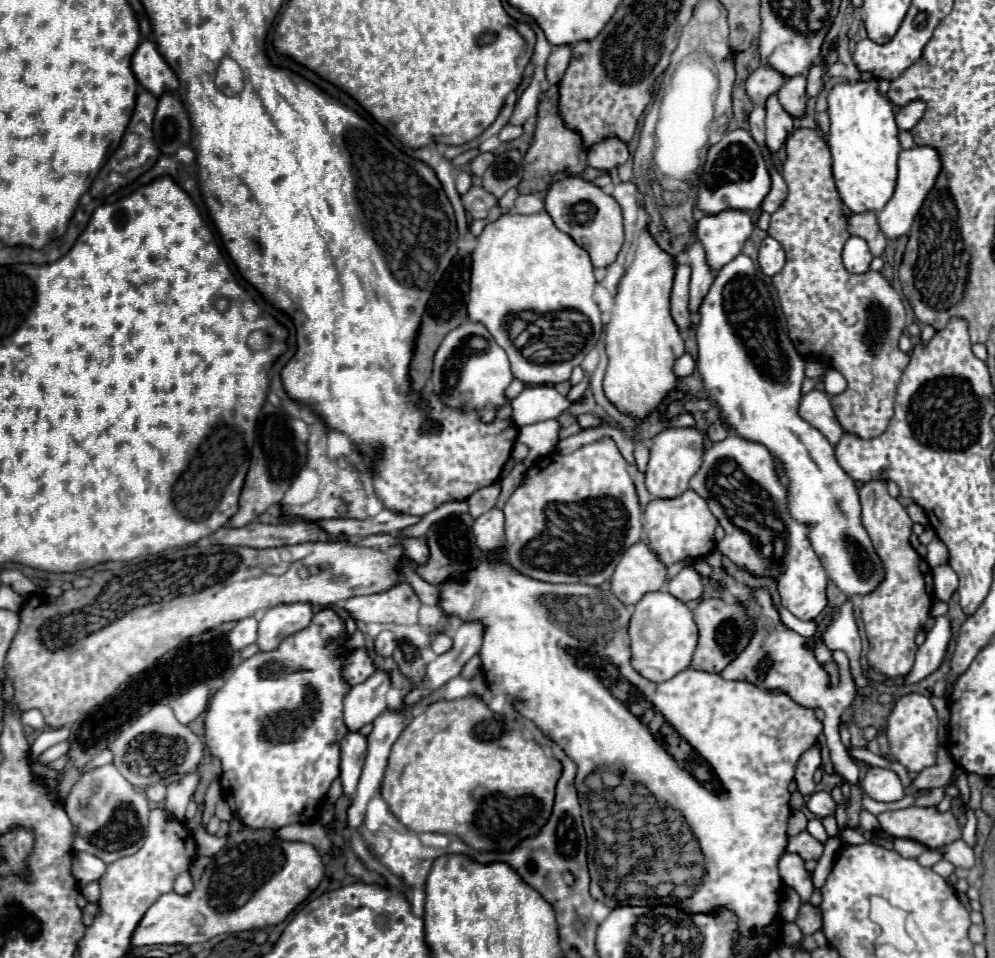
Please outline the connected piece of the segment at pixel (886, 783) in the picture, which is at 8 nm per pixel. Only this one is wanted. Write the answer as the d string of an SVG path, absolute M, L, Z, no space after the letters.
M870 768L866 772L866 778L862 780L862 788L866 796L878 802L896 802L906 796L898 774L886 768Z

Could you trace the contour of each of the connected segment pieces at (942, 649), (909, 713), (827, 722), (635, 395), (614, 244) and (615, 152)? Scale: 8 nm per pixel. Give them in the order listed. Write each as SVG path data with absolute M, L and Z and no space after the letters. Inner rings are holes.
M936 616L934 618L934 626L926 632L924 644L918 648L916 662L912 666L912 672L906 678L908 684L920 682L928 674L932 674L934 670L938 670L938 666L942 664L942 660L946 656L950 638L952 638L950 618L948 616Z
M922 694L902 696L894 704L888 716L886 736L890 742L890 750L894 758L910 772L920 772L936 762L936 748L938 748L936 732L938 732L938 718L936 718L936 710L928 696L922 696Z
M754 590L754 600L748 602L748 610L756 620L758 632L754 634L754 638L750 640L748 648L738 654L722 672L720 676L724 680L744 680L750 684L756 684L760 688L780 688L784 690L794 702L806 706L806 708L822 708L826 718L824 718L824 736L826 736L826 744L830 748L830 758L832 764L836 768L836 774L844 776L850 784L858 782L858 766L852 762L848 750L844 748L844 744L840 742L840 734L838 734L838 724L840 724L840 716L842 712L852 704L856 688L854 682L850 678L850 670L848 670L848 656L842 650L834 652L834 660L840 668L840 684L830 686L826 682L826 672L824 668L818 664L818 660L814 658L814 648L812 642L798 636L796 632L788 630L780 618L778 612L772 606L770 594L766 590ZM804 640L808 642L808 648L804 648Z
M642 230L636 258L626 270L614 298L614 310L606 330L606 354L610 362L604 376L606 398L622 414L640 422L648 420L666 394L678 386L674 362L684 354L684 338L670 316L672 278L672 258L658 248L646 230Z
M578 176L558 180L550 186L546 194L546 212L550 214L558 230L568 234L578 246L582 246L590 254L594 268L606 268L616 260L624 242L622 214L618 202L612 196L604 194L598 186Z
M604 140L588 150L588 164L596 170L608 172L628 160L628 148L620 140Z

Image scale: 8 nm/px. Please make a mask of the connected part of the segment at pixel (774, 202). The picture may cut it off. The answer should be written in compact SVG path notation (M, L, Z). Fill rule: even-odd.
M770 164L770 166L768 166L768 172L770 172L772 186L770 186L770 192L766 194L766 198L762 200L760 208L762 208L764 212L772 214L772 212L776 212L776 210L782 206L782 202L784 202L784 198L786 198L788 188L786 188L784 178L780 176L780 172L776 170L776 166L774 166L774 164Z

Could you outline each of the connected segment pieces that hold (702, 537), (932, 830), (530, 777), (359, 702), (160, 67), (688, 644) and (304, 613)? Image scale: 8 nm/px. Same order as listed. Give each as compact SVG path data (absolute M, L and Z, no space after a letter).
M686 490L682 496L670 500L652 500L644 510L644 530L648 534L650 548L666 566L680 562L686 556L702 558L710 554L716 548L716 526L718 520L714 520L714 514L710 512L706 500L702 500L702 496L698 496L694 490Z
M910 806L904 810L892 810L878 814L880 828L894 838L910 838L916 840L930 850L938 846L958 840L962 830L952 816L952 812L940 814L936 808L918 808Z
M476 694L460 700L438 700L422 710L404 728L392 746L382 798L388 810L412 832L458 834L476 850L512 850L518 840L534 836L546 824L552 804L554 786L562 766L552 756L546 756L542 746L526 742L516 720L494 714Z
M378 670L364 684L352 686L344 700L344 720L350 732L360 730L364 724L374 722L386 708L386 694L392 688L390 674Z
M150 40L140 42L132 54L132 72L146 90L154 92L154 96L178 90L178 78Z
M648 592L638 604L630 620L632 666L650 682L666 682L686 670L698 644L698 628L692 610L668 592Z
M308 602L278 604L268 608L258 624L258 646L260 650L274 650L286 636L306 628L312 620L312 606Z

